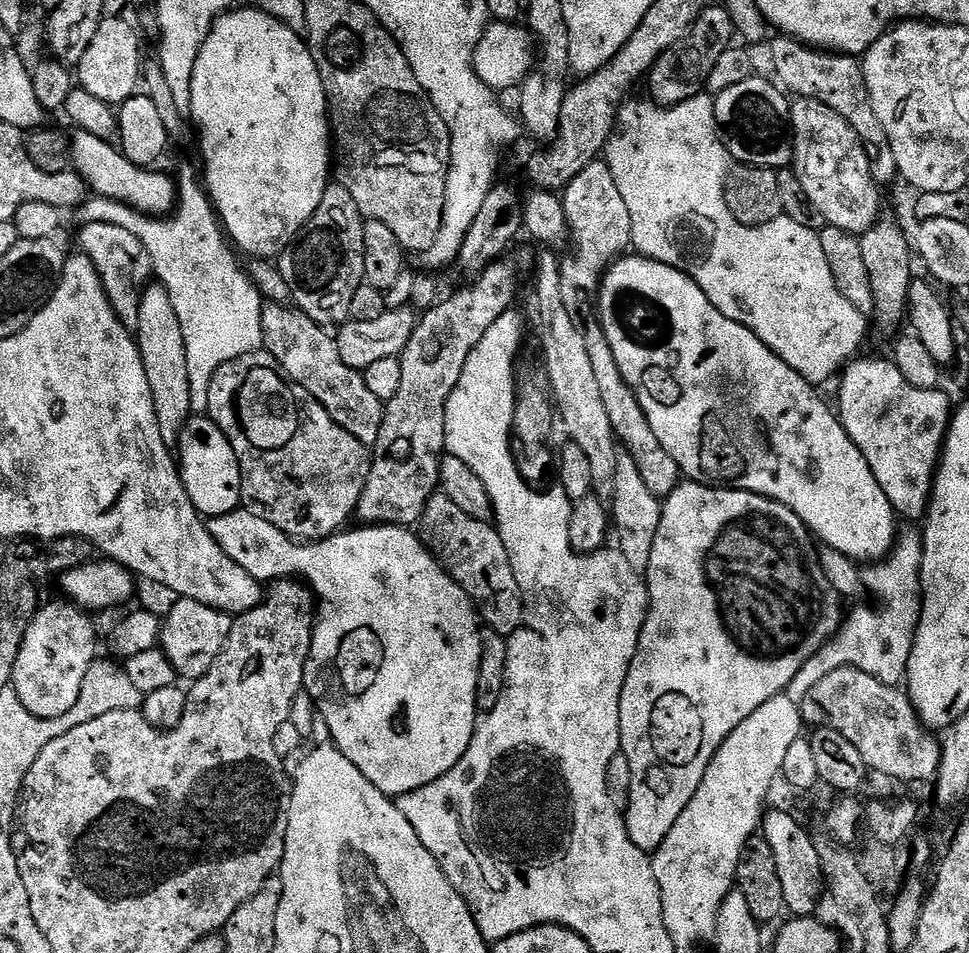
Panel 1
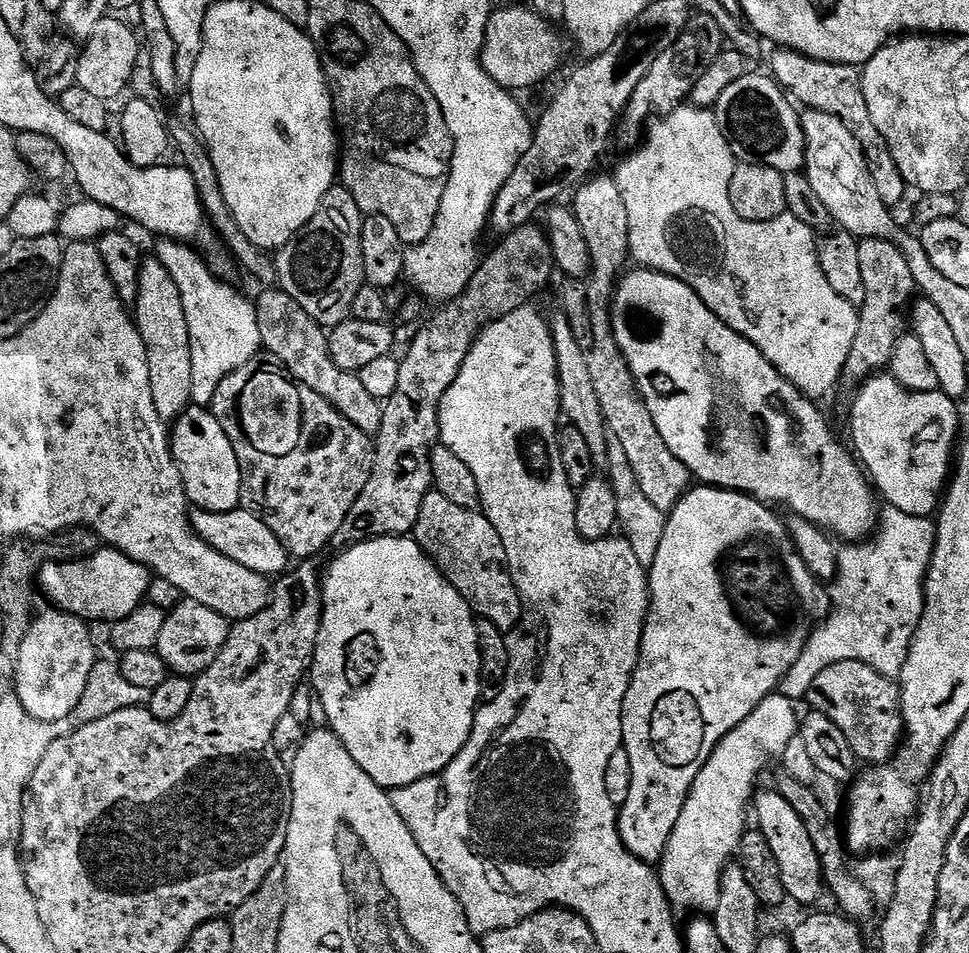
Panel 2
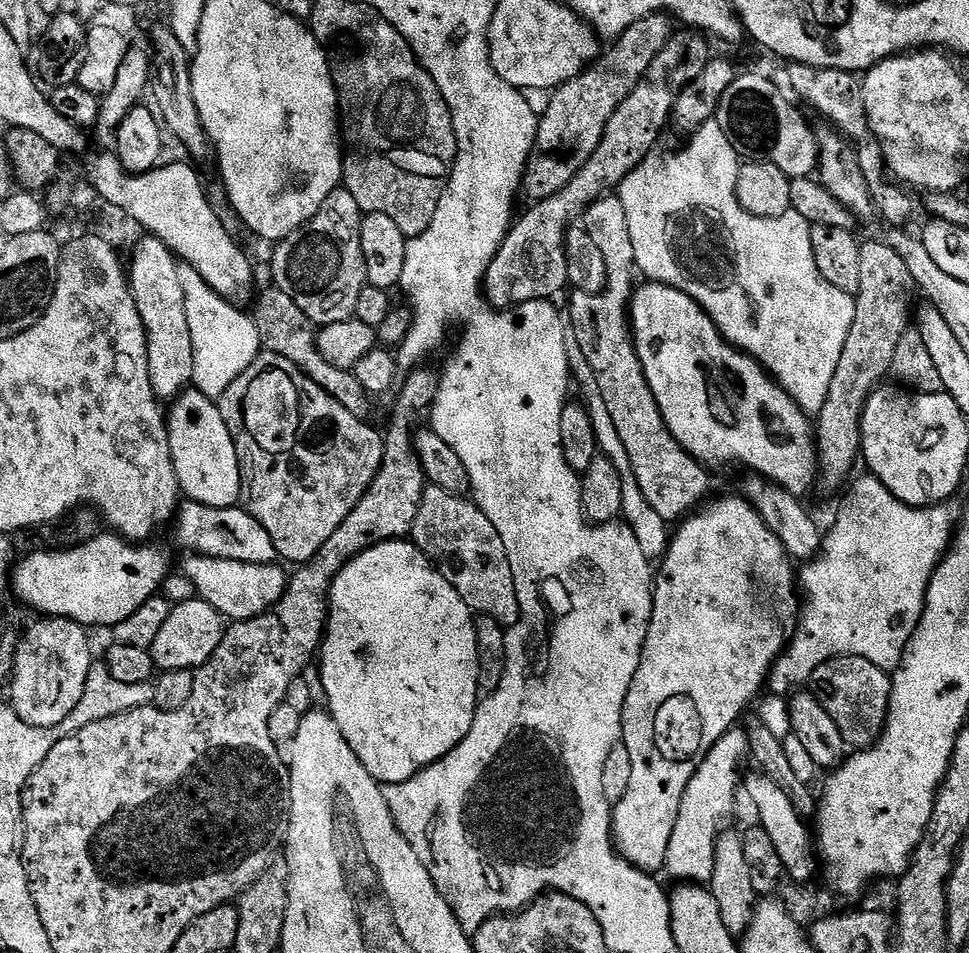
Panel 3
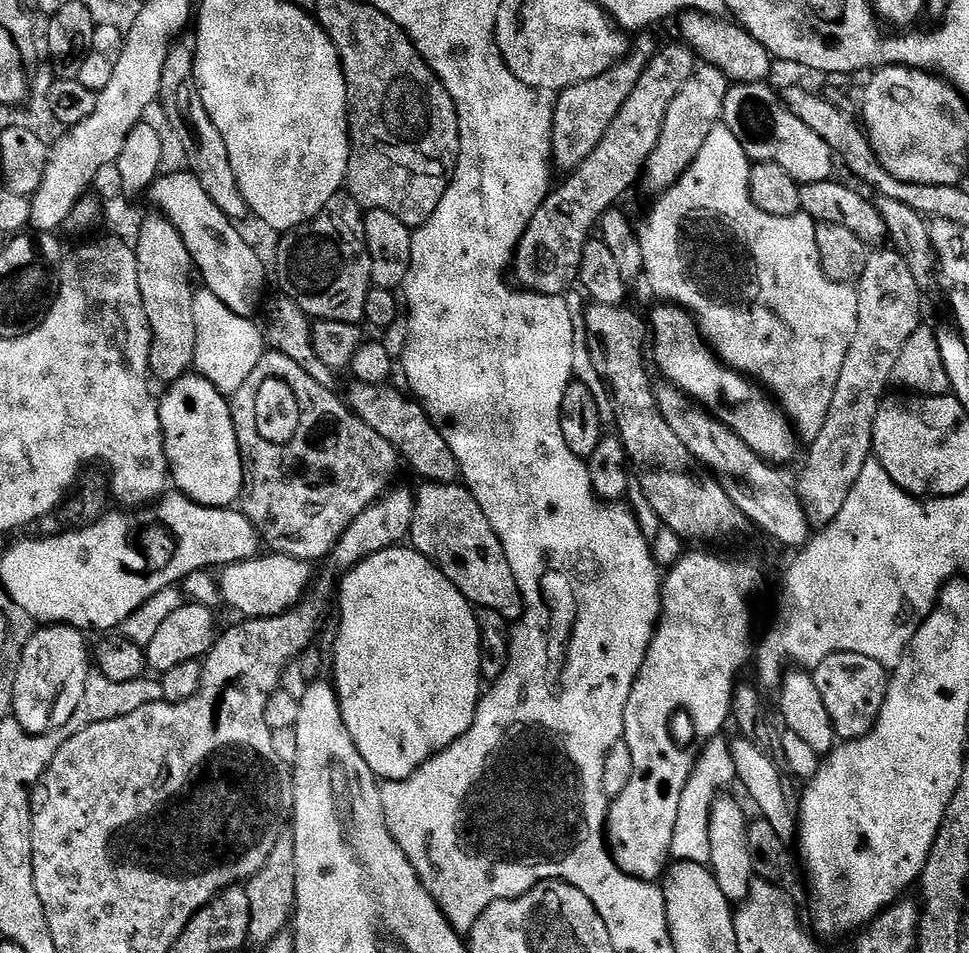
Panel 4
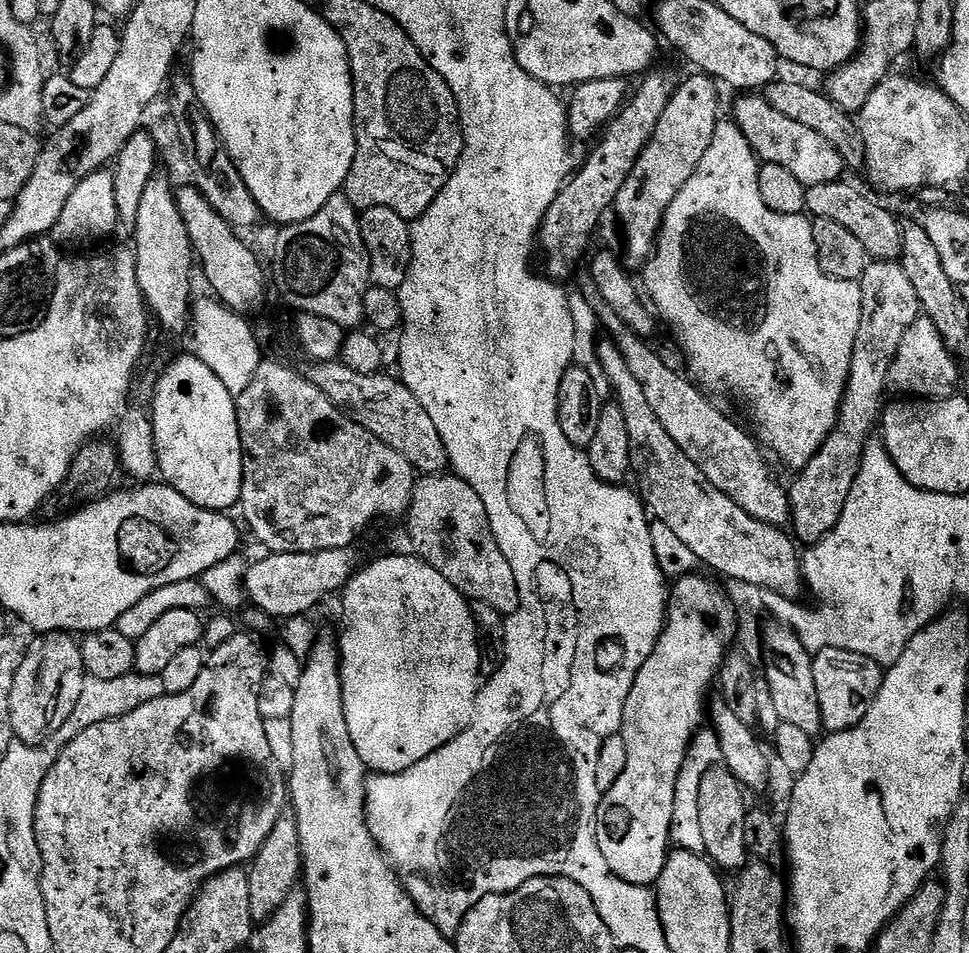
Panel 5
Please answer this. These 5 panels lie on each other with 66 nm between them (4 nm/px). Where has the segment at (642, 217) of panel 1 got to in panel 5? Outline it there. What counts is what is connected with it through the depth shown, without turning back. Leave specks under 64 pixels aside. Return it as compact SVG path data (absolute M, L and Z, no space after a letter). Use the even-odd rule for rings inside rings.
M721 119L720 125L714 130L714 142L710 142L710 150L706 150L702 162L698 162L698 170L694 170L694 178L690 178L690 182L686 182L686 186L678 190L678 198L674 198L665 214L655 252L642 269L642 288L655 315L672 327L672 332L688 359L688 368L693 372L691 375L695 383L705 389L713 388L716 392L733 392L738 399L745 400L748 412L756 423L754 432L759 443L769 453L772 451L782 463L789 464L792 470L799 470L805 468L818 454L818 450L834 430L836 419L840 417L840 403L850 378L854 338L858 338L858 326L862 322L862 290L857 281L835 280L824 273L818 262L818 246L814 246L812 220L807 215L774 214L774 210L770 210L766 202L762 202L762 194L758 191L760 166L761 161L750 142L746 142L740 127L731 119Z

